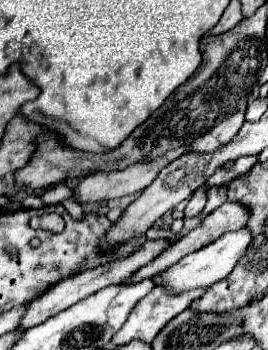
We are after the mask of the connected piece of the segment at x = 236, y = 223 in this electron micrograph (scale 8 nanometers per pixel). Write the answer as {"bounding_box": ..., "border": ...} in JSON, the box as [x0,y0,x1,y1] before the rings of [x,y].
{"bounding_box":[129,200,249,284],"border":[[[227,200],[217,210],[213,210],[211,214],[207,214],[195,230],[191,230],[181,240],[177,240],[175,244],[171,244],[171,248],[167,248],[151,264],[139,268],[131,276],[129,284],[131,282],[141,282],[145,278],[155,278],[157,274],[165,272],[169,266],[173,266],[175,262],[179,262],[183,256],[187,256],[187,254],[191,254],[191,252],[195,252],[195,250],[211,244],[213,240],[217,240],[225,232],[243,228],[247,224],[247,216],[249,216],[247,208],[241,208],[239,202]]]}

